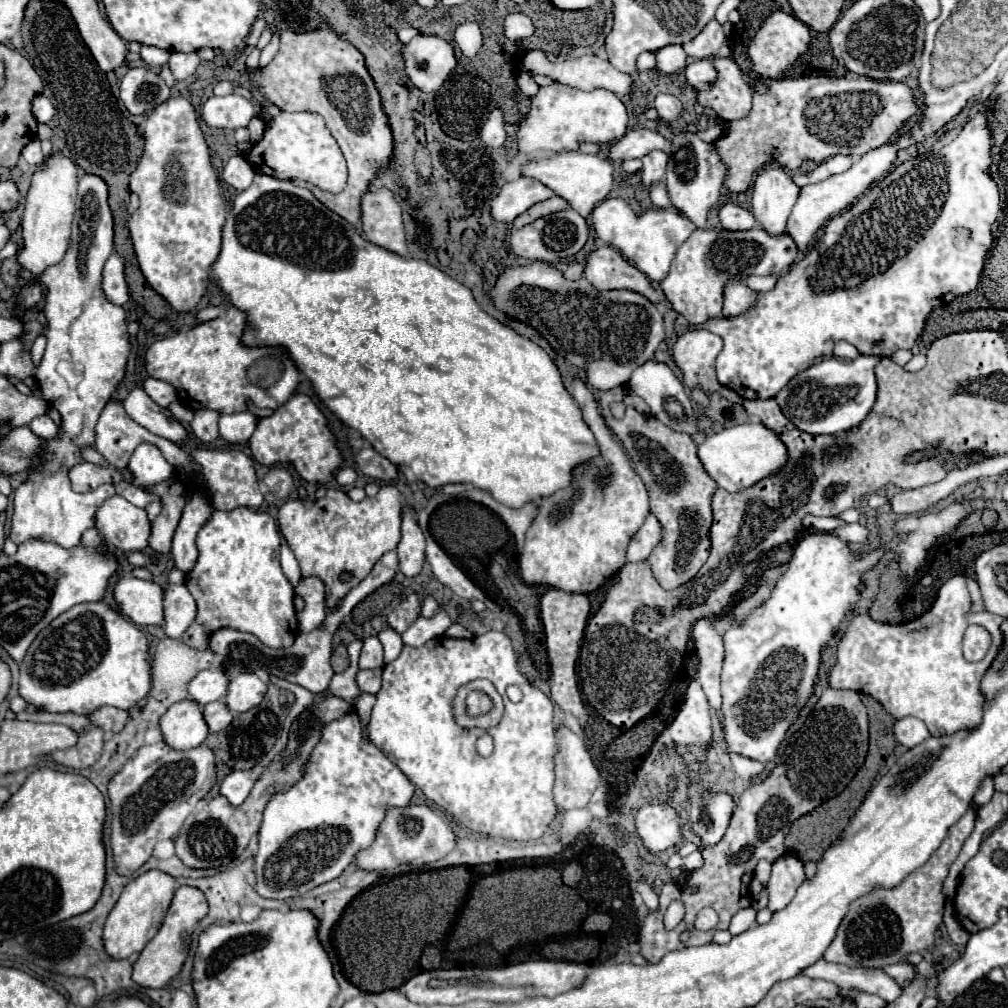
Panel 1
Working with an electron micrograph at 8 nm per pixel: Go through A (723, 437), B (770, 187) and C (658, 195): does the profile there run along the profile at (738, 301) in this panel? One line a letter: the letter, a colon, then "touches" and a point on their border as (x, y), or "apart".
A: apart
B: apart
C: apart

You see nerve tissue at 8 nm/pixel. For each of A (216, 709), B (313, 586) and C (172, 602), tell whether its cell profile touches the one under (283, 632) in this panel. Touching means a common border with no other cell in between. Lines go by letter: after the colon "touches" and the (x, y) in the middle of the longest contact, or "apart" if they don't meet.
A: apart
B: touches (297, 621)
C: touches (196, 605)

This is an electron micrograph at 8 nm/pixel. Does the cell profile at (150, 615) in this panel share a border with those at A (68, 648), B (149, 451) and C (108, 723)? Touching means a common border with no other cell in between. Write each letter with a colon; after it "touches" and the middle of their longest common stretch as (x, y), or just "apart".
A: touches (131, 620)
B: apart
C: apart

